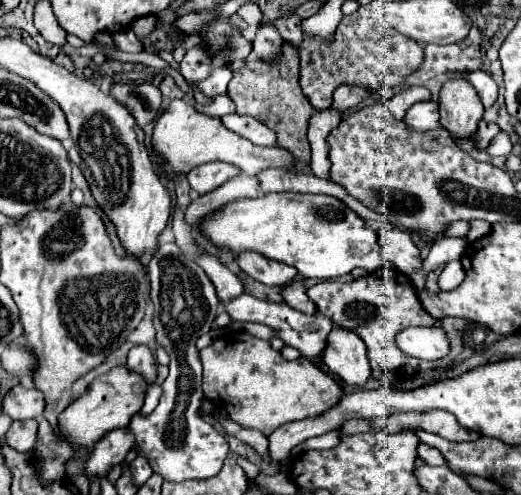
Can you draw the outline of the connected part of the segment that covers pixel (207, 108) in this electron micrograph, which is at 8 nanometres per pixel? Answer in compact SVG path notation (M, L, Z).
M216 95L210 97L210 103L198 103L196 99L192 99L192 105L196 107L196 111L202 111L204 115L212 115L212 117L224 117L228 113L236 113L236 105L232 103L230 95Z

